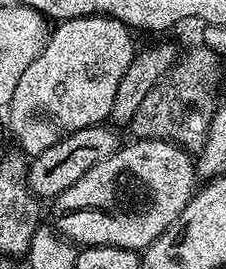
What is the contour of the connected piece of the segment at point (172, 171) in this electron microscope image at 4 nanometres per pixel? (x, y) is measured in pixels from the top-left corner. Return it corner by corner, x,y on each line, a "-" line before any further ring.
134,139
131,142
131,145
123,144
108,159
96,163
96,167
92,167
92,171
84,171
84,175
80,175
80,179
76,179
76,183
72,183
72,187
68,187
68,191
64,191
57,202
58,209
62,214
58,217
56,228
63,237
73,241
75,246
111,245
112,247
144,251
178,218
180,211
184,211
184,207
194,196
196,192
196,184
194,185
194,181
196,182
196,161
181,145
175,145
172,141
152,141
149,139

